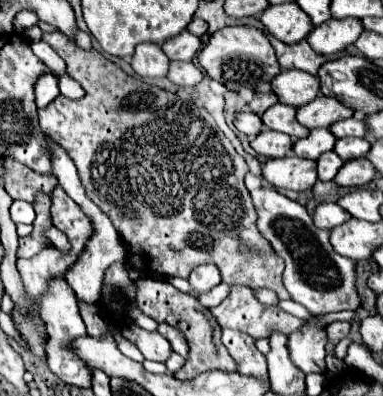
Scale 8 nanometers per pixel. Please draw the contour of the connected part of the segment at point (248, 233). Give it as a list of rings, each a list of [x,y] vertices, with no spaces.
[[[61,31],[45,33],[43,39],[63,57],[67,75],[81,83],[85,95],[77,101],[59,95],[45,109],[39,109],[37,113],[41,131],[67,149],[79,171],[79,179],[87,191],[87,197],[91,197],[93,203],[103,209],[103,213],[115,223],[119,235],[123,235],[123,245],[127,247],[127,263],[139,271],[153,271],[167,277],[189,277],[193,267],[215,263],[221,271],[221,279],[233,285],[227,299],[223,299],[221,305],[210,310],[221,327],[229,327],[223,329],[223,345],[237,361],[239,373],[267,379],[267,361],[265,355],[257,351],[255,339],[271,335],[273,329],[285,331],[289,335],[299,329],[303,321],[275,305],[265,305],[255,297],[253,289],[267,287],[275,291],[279,299],[289,299],[281,281],[283,261],[275,255],[267,239],[263,239],[263,235],[259,235],[255,227],[257,213],[243,183],[243,177],[249,171],[245,159],[233,149],[231,141],[223,135],[213,117],[203,107],[197,107],[193,101],[181,101],[175,93],[167,93],[155,85],[127,75],[117,63],[105,59],[97,49],[81,49],[77,43],[71,43],[71,39],[67,39],[67,35],[63,35]]]

